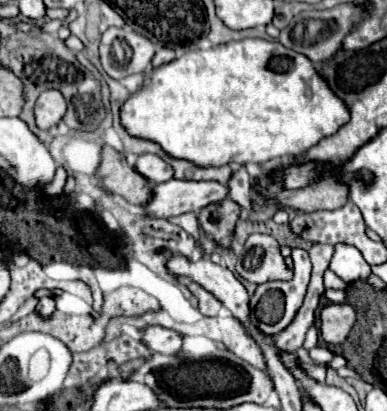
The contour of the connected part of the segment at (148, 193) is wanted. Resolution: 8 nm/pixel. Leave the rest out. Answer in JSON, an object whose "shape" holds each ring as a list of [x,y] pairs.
{"shape":[[[110,146],[102,148],[102,164],[98,168],[98,176],[108,192],[126,198],[130,204],[144,206],[152,200],[152,184],[148,178],[140,176],[140,172],[136,172],[136,168],[130,166],[126,158]]]}

